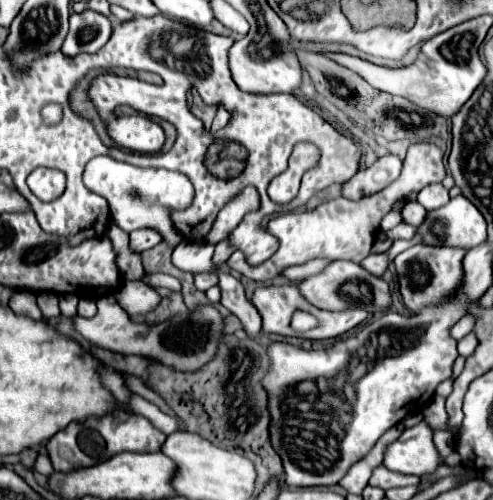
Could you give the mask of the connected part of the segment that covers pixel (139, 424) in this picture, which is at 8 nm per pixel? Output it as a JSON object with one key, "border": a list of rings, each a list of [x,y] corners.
{"border":[[[114,414],[114,416],[106,416],[102,420],[90,418],[84,424],[74,424],[74,426],[70,424],[68,428],[60,430],[58,434],[54,434],[48,440],[46,450],[48,450],[54,470],[68,472],[68,470],[76,470],[82,466],[92,466],[96,462],[104,462],[120,452],[140,454],[158,452],[158,448],[164,444],[164,440],[166,440],[166,434],[162,434],[158,428],[154,428],[148,422],[148,418],[134,416],[134,414]]]}

